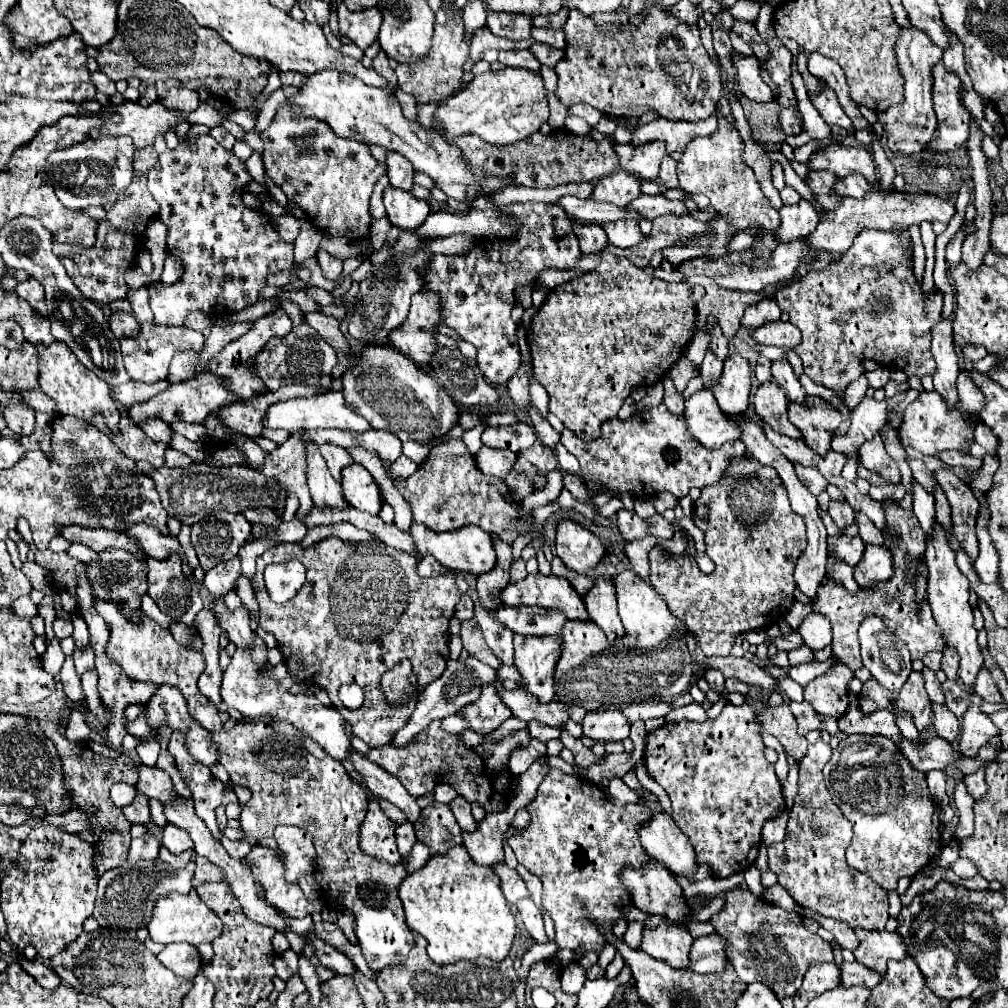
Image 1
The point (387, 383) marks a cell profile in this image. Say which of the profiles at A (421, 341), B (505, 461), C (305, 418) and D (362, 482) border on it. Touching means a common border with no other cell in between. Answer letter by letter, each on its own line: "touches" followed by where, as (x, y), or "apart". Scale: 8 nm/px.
A: touches (407, 356)
B: apart
C: touches (355, 409)
D: apart

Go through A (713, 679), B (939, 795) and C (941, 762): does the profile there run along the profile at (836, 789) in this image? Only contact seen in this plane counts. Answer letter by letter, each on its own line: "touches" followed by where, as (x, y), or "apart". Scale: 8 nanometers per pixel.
A: apart
B: touches (930, 793)
C: touches (908, 761)

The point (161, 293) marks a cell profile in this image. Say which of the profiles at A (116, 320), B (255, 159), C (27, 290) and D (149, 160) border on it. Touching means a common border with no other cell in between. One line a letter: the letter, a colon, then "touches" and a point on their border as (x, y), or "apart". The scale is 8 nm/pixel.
A: apart
B: touches (248, 172)
C: apart
D: touches (156, 165)

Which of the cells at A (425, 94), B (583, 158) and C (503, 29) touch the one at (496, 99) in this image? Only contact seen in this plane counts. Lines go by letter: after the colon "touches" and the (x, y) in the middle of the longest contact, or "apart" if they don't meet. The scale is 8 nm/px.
A: touches (452, 95)
B: touches (492, 143)
C: apart

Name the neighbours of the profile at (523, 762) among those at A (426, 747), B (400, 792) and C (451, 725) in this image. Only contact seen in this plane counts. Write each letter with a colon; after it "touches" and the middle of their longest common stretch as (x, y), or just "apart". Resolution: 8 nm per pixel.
A: touches (511, 754)
B: apart
C: apart

